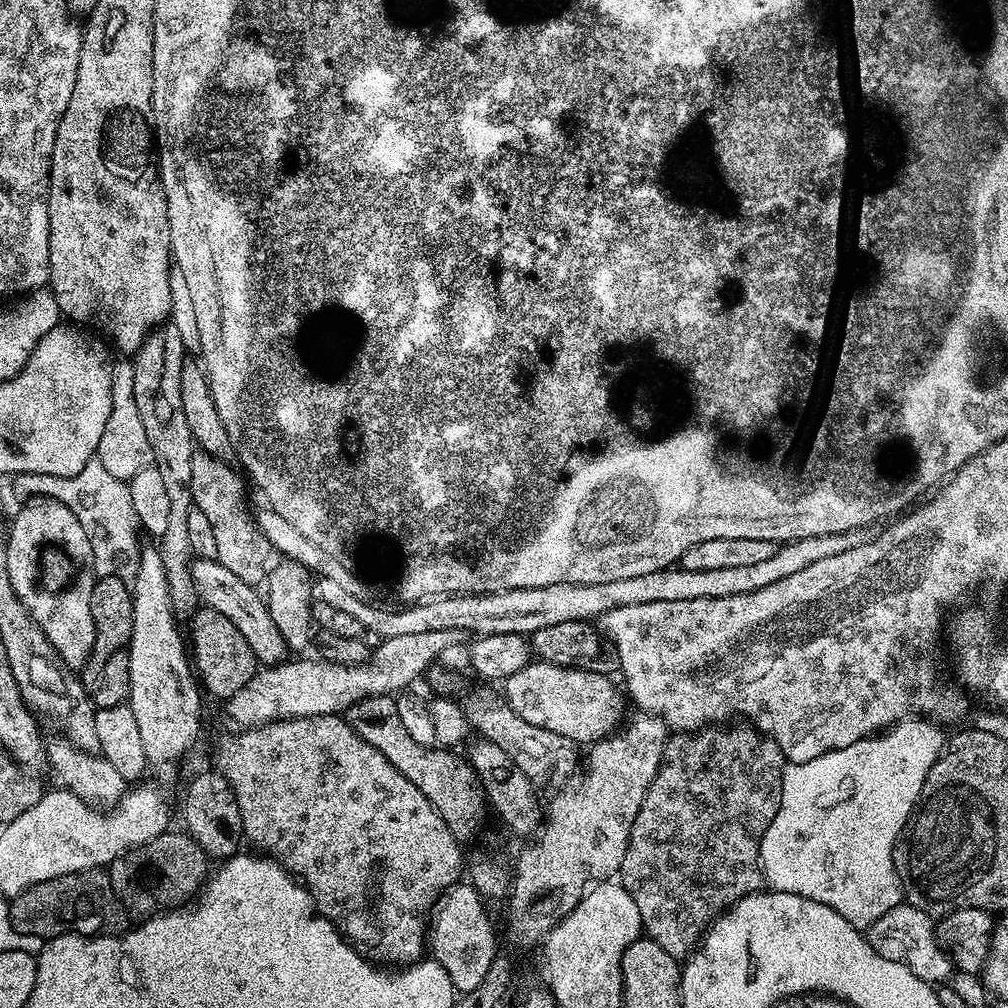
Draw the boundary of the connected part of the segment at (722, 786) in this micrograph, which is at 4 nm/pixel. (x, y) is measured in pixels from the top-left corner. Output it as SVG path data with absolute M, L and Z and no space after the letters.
M724 722L719 726L697 728L695 732L676 732L669 735L668 741L664 743L660 768L646 790L644 801L638 810L638 818L634 818L628 849L618 873L618 883L628 891L630 898L634 898L634 902L638 902L638 914L647 939L658 942L658 946L662 946L662 950L669 952L675 960L683 961L691 957L704 933L711 928L713 920L721 912L737 904L743 896L751 896L765 887L764 871L760 868L760 843L766 834L766 826L770 826L774 814L778 814L780 809L785 767L786 761L780 744L747 722Z

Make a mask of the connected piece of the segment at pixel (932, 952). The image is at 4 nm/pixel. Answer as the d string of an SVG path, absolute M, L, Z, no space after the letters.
M902 902L894 906L894 910L882 914L878 922L866 929L866 935L872 949L882 954L882 958L906 965L915 976L922 978L927 984L939 985L953 975L954 961L940 943L937 925L925 909Z

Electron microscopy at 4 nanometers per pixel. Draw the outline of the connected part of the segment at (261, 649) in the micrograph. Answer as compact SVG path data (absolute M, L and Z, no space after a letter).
M193 559L192 577L196 586L196 595L207 607L218 610L218 614L226 614L234 626L238 626L242 638L250 642L250 650L254 650L257 661L261 665L271 666L281 663L286 656L286 647L282 634L274 620L270 616L270 610L265 597L260 596L255 587L247 584L237 575L226 570L225 566L217 563L216 560L198 560Z

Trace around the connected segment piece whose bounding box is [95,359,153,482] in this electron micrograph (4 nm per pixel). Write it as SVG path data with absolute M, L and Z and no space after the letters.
M127 359L115 361L112 364L112 389L110 390L110 418L106 418L106 430L102 430L102 442L98 442L95 459L106 466L114 478L122 481L132 480L134 474L140 470L153 467L150 438L146 438L146 428L142 426L142 418L138 418L138 406L134 402L134 372Z

